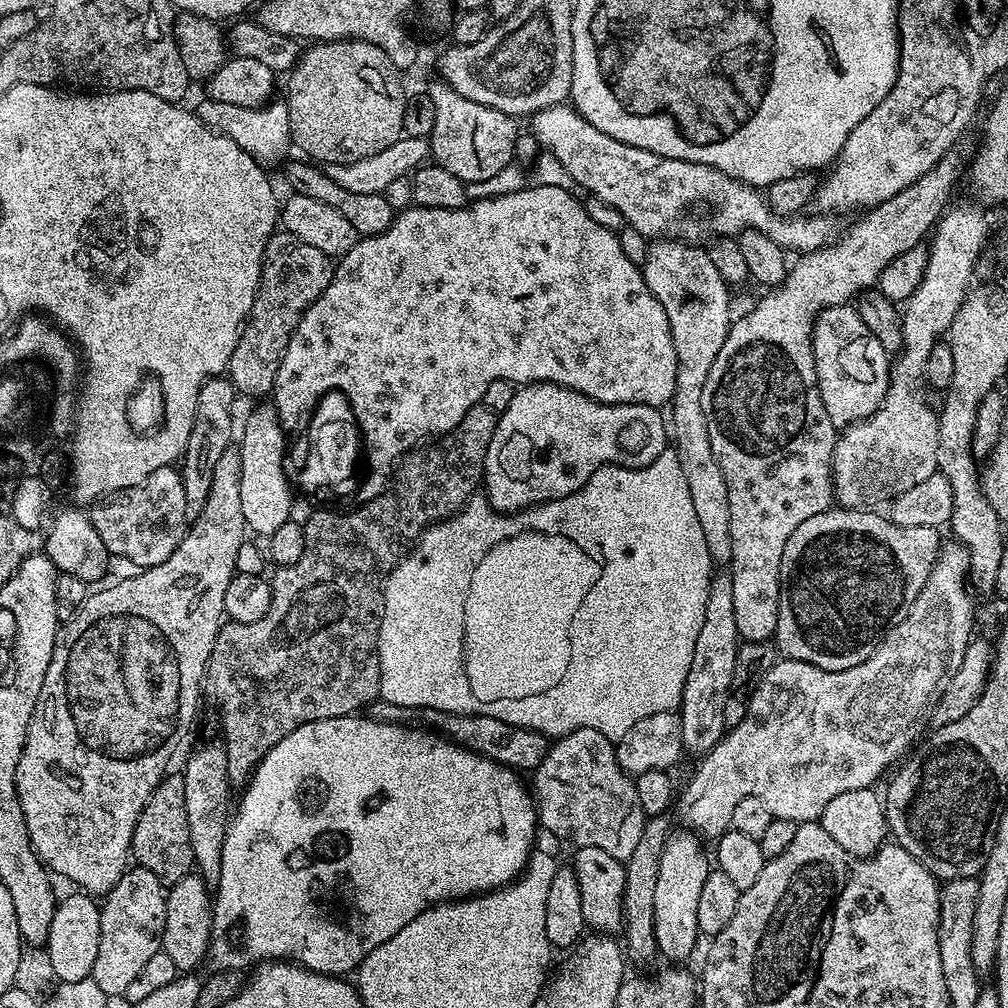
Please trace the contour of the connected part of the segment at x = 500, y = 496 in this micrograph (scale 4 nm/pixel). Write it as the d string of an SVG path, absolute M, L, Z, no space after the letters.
M525 384L517 387L510 406L506 406L504 412L499 413L496 429L490 438L490 446L486 450L486 462L484 463L484 478L482 481L486 499L492 505L492 509L501 514L515 514L523 512L537 504L545 504L548 500L566 498L574 494L585 482L604 464L617 464L623 468L645 468L654 458L658 458L666 451L666 420L660 417L661 413L655 408L645 404L603 404L594 398L586 398L586 394L575 392L569 388L563 388L557 384Z

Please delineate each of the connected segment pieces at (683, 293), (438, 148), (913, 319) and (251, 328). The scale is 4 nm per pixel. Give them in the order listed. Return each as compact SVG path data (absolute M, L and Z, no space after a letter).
M653 239L649 243L642 271L646 286L650 286L650 294L654 294L654 298L662 302L662 310L666 310L674 338L676 389L670 405L670 436L671 439L672 436L676 439L674 451L682 466L682 474L686 474L686 486L690 486L690 502L694 502L694 514L698 514L702 534L706 534L706 550L710 550L712 563L728 566L732 563L730 494L726 494L726 478L722 478L722 466L718 466L718 458L714 458L714 446L710 446L710 430L706 430L706 414L702 410L702 390L706 386L706 374L710 374L710 366L714 366L714 358L718 358L718 350L722 350L722 342L726 342L729 327L734 320L734 316L728 313L730 285L724 281L722 274L718 274L718 266L710 262L703 247L693 246L683 240Z
M434 79L426 88L434 102L434 130L430 137L430 156L441 168L450 170L454 178L465 184L494 178L498 170L513 163L515 140L518 135L517 121L505 112L496 112L490 106L470 102L456 93L444 80Z
M952 206L940 217L930 236L926 274L918 290L902 304L904 347L891 365L892 381L886 398L873 416L839 433L832 459L832 483L835 499L845 508L876 506L879 500L887 501L910 490L910 486L918 486L918 482L926 482L938 470L940 422L934 408L919 396L920 384L922 388L930 350L941 343L973 287L972 275L992 228L985 209L980 208Z
M277 230L272 233L266 242L252 314L241 331L238 346L234 346L234 354L230 354L226 369L227 379L232 381L241 397L264 398L271 393L278 378L278 366L298 322L304 317L304 311L326 290L326 286L330 286L333 271L333 257L322 254L322 250L302 242L302 238L294 238L294 234L289 232Z

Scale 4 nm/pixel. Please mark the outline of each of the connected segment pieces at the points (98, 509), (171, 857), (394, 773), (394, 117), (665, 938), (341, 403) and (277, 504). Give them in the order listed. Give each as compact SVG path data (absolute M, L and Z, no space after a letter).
M179 467L154 470L154 474L138 486L111 493L103 502L91 505L90 515L94 530L98 530L98 538L102 538L109 556L130 558L130 562L138 562L141 570L166 562L182 542L189 523Z
M167 773L152 792L143 813L136 820L130 854L139 867L150 870L168 886L176 884L193 871L195 860L190 843L190 828L187 825L186 786L183 773Z
M364 714L331 716L330 718L322 718L321 720L306 722L302 726L298 726L290 734L286 734L286 738L282 738L282 742L278 742L278 746L274 746L274 750L270 750L266 754L266 758L262 758L262 762L256 767L255 772L252 773L246 787L243 789L243 792L245 792L244 797L240 800L240 805L237 808L235 805L234 811L231 813L228 829L226 830L226 838L222 842L222 874L220 875L220 884L214 890L212 936L208 940L207 963L209 965L212 963L211 967L215 971L221 972L231 968L245 970L244 968L249 967L248 969L251 969L261 962L283 960L285 962L301 964L303 968L309 968L311 972L317 972L323 976L344 978L349 974L355 973L360 963L366 958L366 954L370 954L370 950L375 950L378 946L382 946L382 942L390 942L390 938L394 938L394 934L398 934L398 930L402 930L402 926L406 926L406 922L414 922L414 918L418 918L418 914L422 914L432 905L463 900L470 896L479 896L482 892L492 892L496 888L503 888L504 885L511 884L523 872L524 867L528 865L528 857L534 851L532 839L535 838L536 832L538 833L538 817L536 815L533 793L530 791L529 785L527 788L516 776L519 775L504 764L494 762L485 756L479 756L479 754L472 752L469 748L463 748L461 744L454 744L443 735L433 734L431 731L425 730L420 726L387 724L381 720L371 719Z
M325 40L305 47L295 68L286 76L286 103L290 114L292 144L300 147L309 161L324 166L358 162L362 158L370 158L370 154L386 150L386 146L394 146L394 142L404 136L402 110L406 91L400 76L386 50L365 40Z
M680 830L669 835L662 850L662 867L654 894L654 938L656 950L668 962L684 962L696 948L696 939L702 933L698 926L698 898L710 871L710 856L704 853L701 837L691 830Z
M327 392L320 399L306 429L308 444L316 455L316 477L312 484L316 488L329 488L336 496L348 496L357 491L356 467L362 464L362 437L360 426L347 398L340 392Z
M268 402L256 407L246 418L239 443L242 458L241 508L245 527L262 538L272 536L284 522L291 519L292 490L286 476L284 452L287 435L277 416L276 407Z

